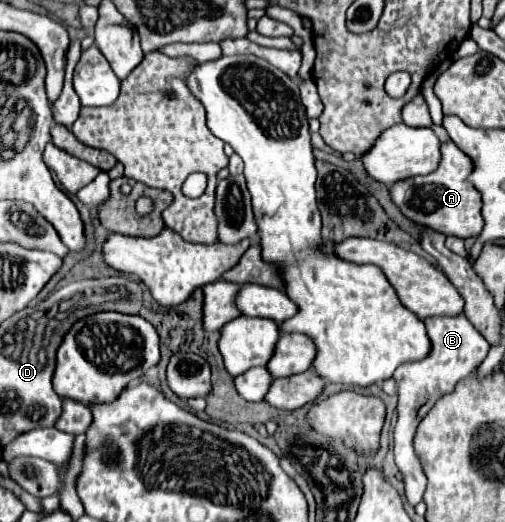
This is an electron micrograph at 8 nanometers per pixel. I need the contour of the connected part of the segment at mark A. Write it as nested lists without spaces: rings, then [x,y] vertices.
[[[450,140],[440,144],[440,152],[442,152],[442,158],[434,172],[426,176],[400,180],[390,188],[392,202],[400,208],[400,212],[410,222],[416,222],[418,226],[432,228],[444,236],[458,236],[458,238],[474,236],[476,238],[482,232],[484,220],[480,216],[480,208],[482,208],[480,192],[466,182],[466,176],[472,172],[472,162]]]

